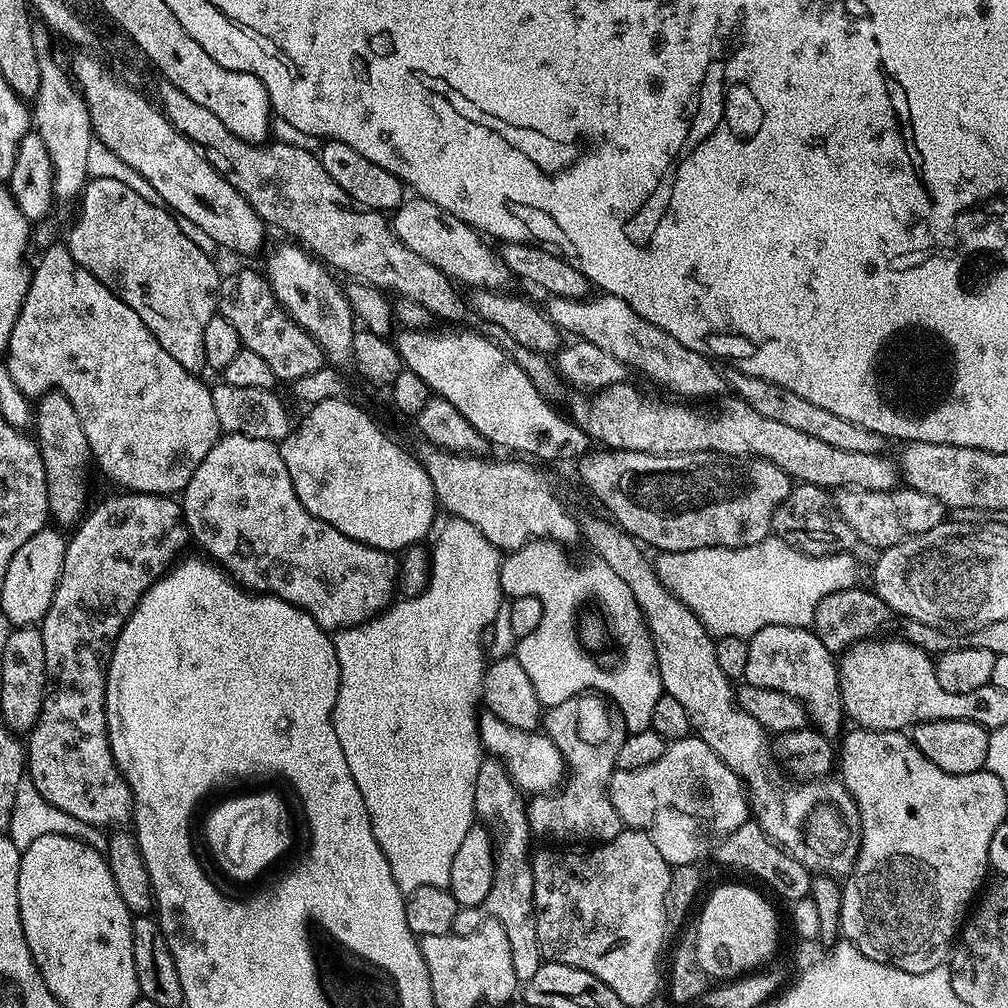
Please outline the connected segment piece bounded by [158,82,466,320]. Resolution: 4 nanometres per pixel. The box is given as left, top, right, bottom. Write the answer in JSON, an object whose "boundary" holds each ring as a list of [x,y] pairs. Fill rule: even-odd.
{"boundary":[[[167,82],[161,85],[158,104],[164,117],[171,122],[174,130],[178,130],[178,134],[182,134],[203,152],[210,166],[214,166],[214,170],[218,170],[218,174],[222,174],[222,178],[226,178],[226,182],[230,182],[230,186],[238,190],[238,194],[264,219],[265,225],[272,227],[273,224],[274,227],[281,228],[288,235],[285,237],[303,246],[329,269],[337,273],[345,272],[353,281],[371,285],[385,294],[396,292],[397,297],[412,299],[431,312],[433,317],[441,316],[444,320],[463,318],[466,300],[456,293],[457,285],[442,270],[438,270],[438,266],[430,266],[426,258],[414,254],[410,246],[402,243],[392,233],[385,213],[375,212],[354,202],[354,198],[350,198],[350,194],[346,194],[346,190],[342,190],[342,186],[338,186],[338,182],[334,182],[334,178],[330,178],[330,174],[322,170],[322,162],[317,153],[298,150],[298,146],[286,146],[279,142],[247,144],[242,138],[230,134],[230,130],[226,130],[226,126],[222,126],[222,122],[218,122],[218,118],[214,118],[210,110],[206,110],[206,106],[198,106],[194,98],[186,98],[186,94],[178,90],[178,86]]]}

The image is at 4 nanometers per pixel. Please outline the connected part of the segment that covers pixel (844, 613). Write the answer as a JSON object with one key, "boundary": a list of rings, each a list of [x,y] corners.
{"boundary":[[[855,586],[838,590],[837,593],[830,593],[818,602],[811,627],[822,642],[822,646],[826,646],[826,650],[834,654],[843,654],[860,640],[871,640],[880,633],[895,634],[901,640],[909,640],[911,644],[917,644],[923,652],[929,654],[941,654],[953,649],[954,641],[947,636],[949,633],[945,629],[926,626],[905,616],[894,618],[886,602],[882,602],[882,598],[878,598],[875,591],[865,588]]]}

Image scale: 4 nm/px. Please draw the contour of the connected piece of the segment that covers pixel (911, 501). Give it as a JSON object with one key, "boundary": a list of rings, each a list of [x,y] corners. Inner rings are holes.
{"boundary":[[[902,486],[891,492],[842,488],[835,493],[836,509],[846,518],[850,530],[854,530],[857,541],[869,544],[875,550],[883,550],[902,542],[906,537],[917,536],[933,529],[946,518],[944,504],[928,494]]]}

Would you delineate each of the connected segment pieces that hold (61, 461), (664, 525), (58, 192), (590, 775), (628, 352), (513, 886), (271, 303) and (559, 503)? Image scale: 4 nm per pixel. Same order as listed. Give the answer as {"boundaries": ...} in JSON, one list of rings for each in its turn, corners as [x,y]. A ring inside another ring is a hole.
{"boundaries":[[[[53,390],[45,392],[35,405],[35,428],[34,439],[40,449],[40,457],[46,470],[48,510],[51,519],[57,520],[55,521],[57,525],[75,526],[85,515],[84,503],[88,500],[90,453],[86,430],[82,430],[82,418],[78,418],[78,410],[70,406],[70,398],[66,398],[66,394]]],[[[589,450],[579,457],[580,480],[592,491],[592,496],[609,512],[607,515],[619,527],[623,528],[629,536],[635,538],[641,545],[649,544],[652,548],[658,548],[661,553],[698,550],[700,547],[748,547],[762,543],[774,528],[776,511],[780,503],[792,493],[794,481],[774,462],[763,460],[757,456],[737,458],[734,456],[719,456],[716,452],[695,452],[694,454],[682,454],[681,456],[655,456],[649,452],[621,452],[619,450]]],[[[43,26],[33,27],[32,38],[36,47],[38,60],[38,94],[31,109],[30,116],[34,121],[34,130],[46,142],[46,154],[50,154],[52,163],[52,190],[57,197],[75,201],[84,191],[84,185],[89,179],[86,168],[86,158],[94,141],[90,114],[83,96],[80,95],[69,73],[52,57],[48,49],[50,33]]],[[[581,694],[574,698],[566,698],[566,702],[547,709],[542,716],[542,728],[552,739],[554,746],[558,746],[565,765],[570,769],[570,775],[565,779],[562,791],[536,794],[529,799],[532,801],[528,804],[527,831],[533,837],[545,836],[548,839],[545,841],[555,842],[560,846],[599,846],[618,838],[618,834],[625,831],[625,826],[610,802],[607,787],[608,779],[612,777],[616,768],[618,750],[622,750],[622,742],[630,735],[619,710],[603,695]]],[[[592,294],[582,300],[553,296],[547,301],[546,314],[561,333],[576,340],[585,340],[598,350],[606,350],[610,358],[618,358],[625,369],[641,372],[648,380],[677,392],[680,396],[708,396],[711,392],[725,391],[726,384],[721,373],[716,373],[713,361],[694,350],[686,350],[678,338],[670,338],[666,330],[658,330],[654,322],[646,322],[617,296]],[[596,295],[596,296],[595,296]]],[[[524,830],[508,832],[501,840],[498,840],[494,848],[490,894],[486,894],[482,911],[480,908],[460,908],[452,927],[452,932],[461,936],[470,934],[486,917],[490,920],[497,920],[506,930],[506,938],[510,938],[510,954],[514,958],[514,974],[517,981],[520,982],[534,978],[534,973],[542,963],[538,946],[538,930],[536,929],[536,907],[532,901],[532,891],[534,890],[532,865],[526,862],[530,856],[528,840],[530,841],[529,833]]],[[[240,268],[237,272],[230,273],[229,276],[227,273],[221,279],[218,312],[219,315],[226,318],[226,322],[230,322],[230,326],[234,326],[234,330],[238,330],[241,345],[254,350],[254,354],[259,354],[270,366],[270,370],[274,370],[277,381],[291,382],[298,378],[306,378],[306,374],[314,374],[314,370],[325,367],[324,351],[317,346],[316,339],[306,332],[302,326],[298,326],[292,321],[291,316],[276,301],[276,295],[268,287],[265,277],[261,273],[259,276],[254,269]]],[[[424,446],[424,449],[422,449],[421,452],[418,452],[418,461],[430,478],[430,482],[432,483],[432,486],[434,488],[434,494],[436,495],[437,505],[439,505],[439,507],[443,509],[443,511],[445,508],[445,510],[448,511],[447,515],[449,517],[470,522],[470,526],[474,526],[475,528],[477,528],[478,531],[493,544],[493,546],[503,550],[505,553],[515,552],[517,548],[520,548],[524,544],[528,543],[528,541],[530,540],[554,540],[565,546],[568,546],[571,545],[570,542],[572,539],[575,538],[575,536],[577,539],[577,537],[581,535],[581,525],[578,522],[576,525],[575,518],[572,517],[570,513],[568,513],[568,508],[566,505],[564,505],[563,498],[560,497],[558,493],[556,493],[555,482],[552,481],[551,478],[548,477],[542,469],[535,468],[535,466],[540,466],[537,466],[535,463],[529,462],[527,459],[524,458],[512,458],[516,460],[484,459],[488,458],[485,458],[483,455],[480,454],[461,454],[459,452],[448,452],[444,448],[433,448],[431,446]]]]}

